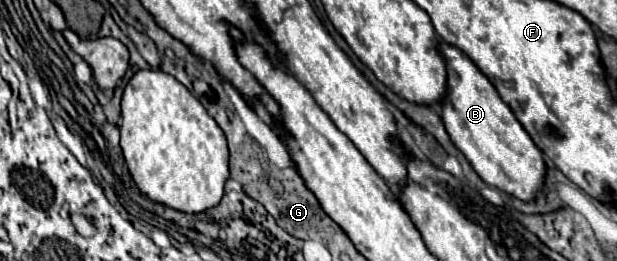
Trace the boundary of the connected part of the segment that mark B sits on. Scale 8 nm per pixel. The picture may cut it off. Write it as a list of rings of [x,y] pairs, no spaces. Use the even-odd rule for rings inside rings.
[[[439,41],[437,51],[447,67],[447,95],[441,101],[441,119],[453,145],[467,157],[471,167],[487,185],[523,201],[533,199],[537,189],[543,187],[545,177],[541,151],[515,119],[509,105],[503,103],[491,81],[461,49]]]

